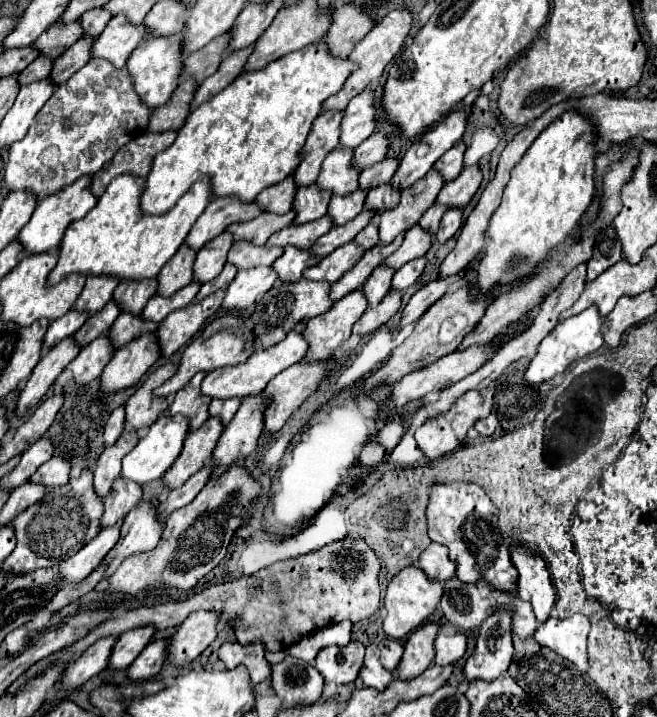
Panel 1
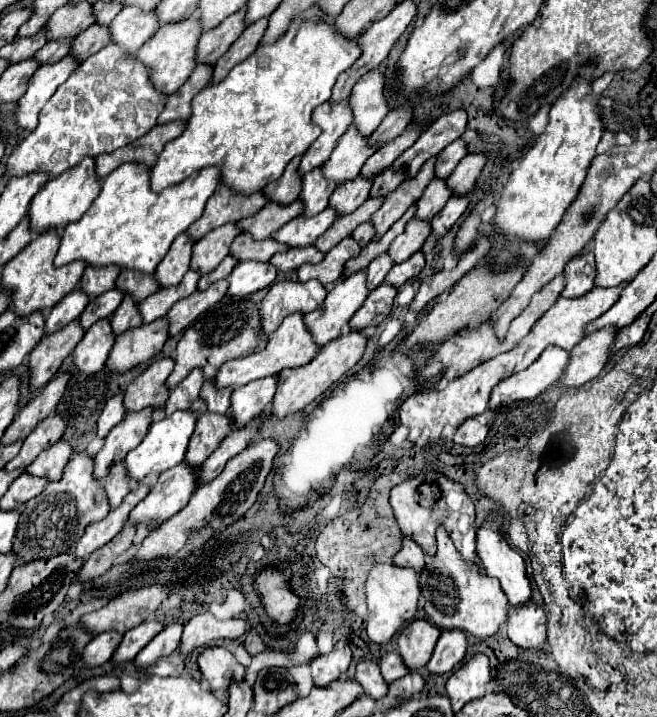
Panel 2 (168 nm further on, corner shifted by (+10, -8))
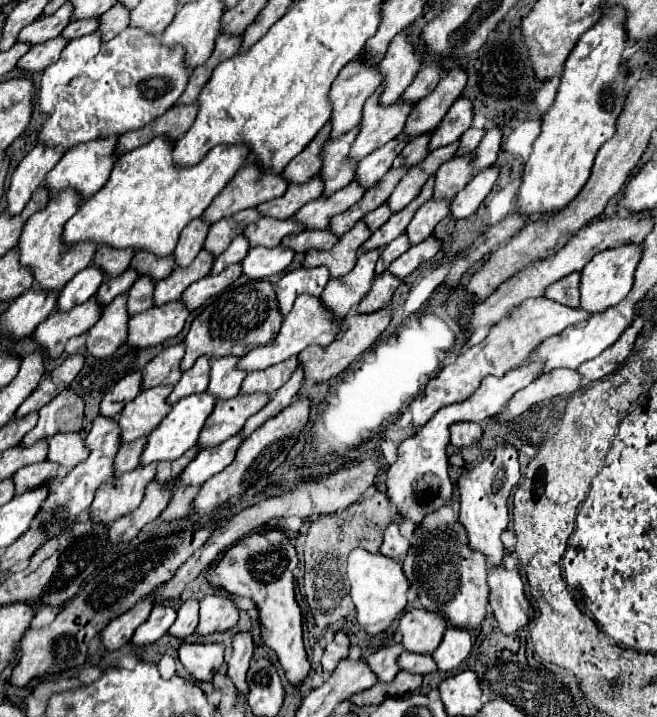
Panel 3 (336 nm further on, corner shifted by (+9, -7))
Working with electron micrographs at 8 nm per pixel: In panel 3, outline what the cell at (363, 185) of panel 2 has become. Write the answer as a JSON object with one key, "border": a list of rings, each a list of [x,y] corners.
{"border":[[[400,134],[398,138],[390,140],[386,146],[374,150],[370,156],[366,156],[362,162],[358,162],[356,166],[356,174],[354,180],[364,188],[370,190],[392,166],[392,160],[400,154],[400,150],[408,144],[410,138],[406,138],[404,134]]]}

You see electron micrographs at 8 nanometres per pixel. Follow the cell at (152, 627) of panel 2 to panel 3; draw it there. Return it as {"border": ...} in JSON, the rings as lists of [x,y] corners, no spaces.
{"border":[[[154,606],[148,620],[144,624],[140,624],[132,636],[132,644],[136,646],[144,646],[144,644],[152,644],[158,638],[162,638],[168,628],[174,624],[176,620],[176,610],[170,606]]]}

